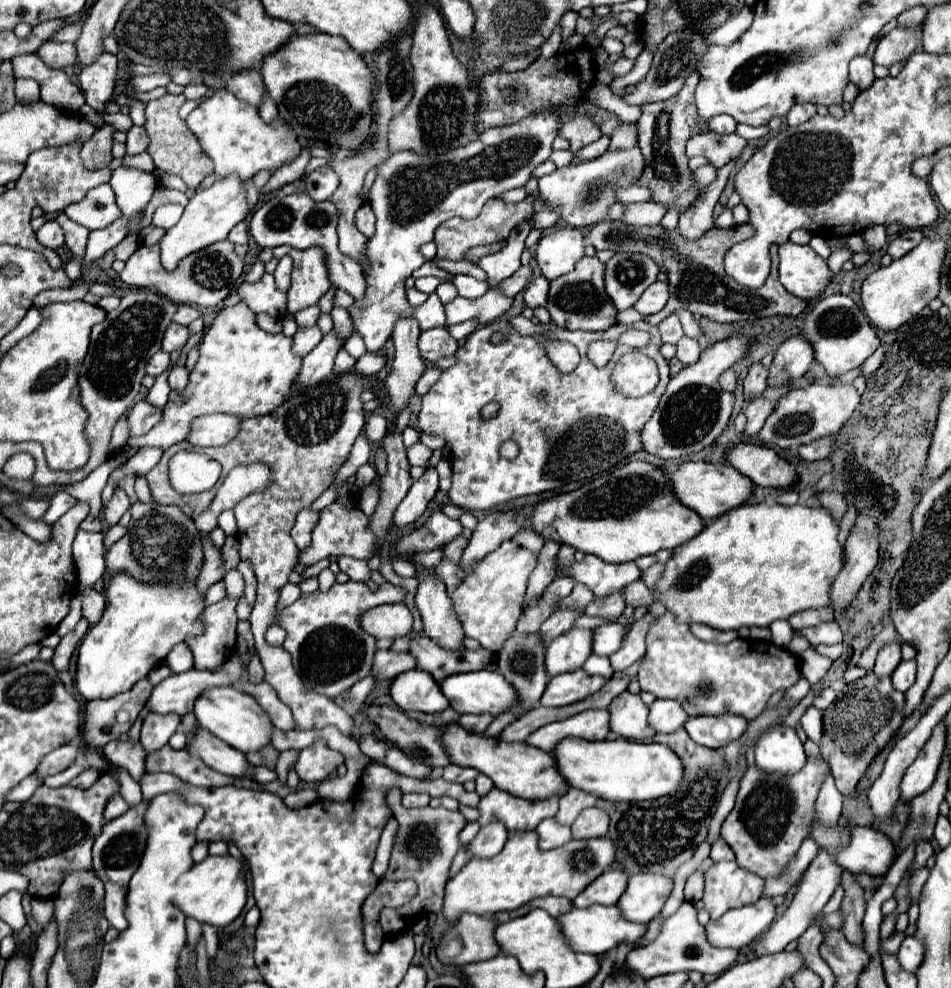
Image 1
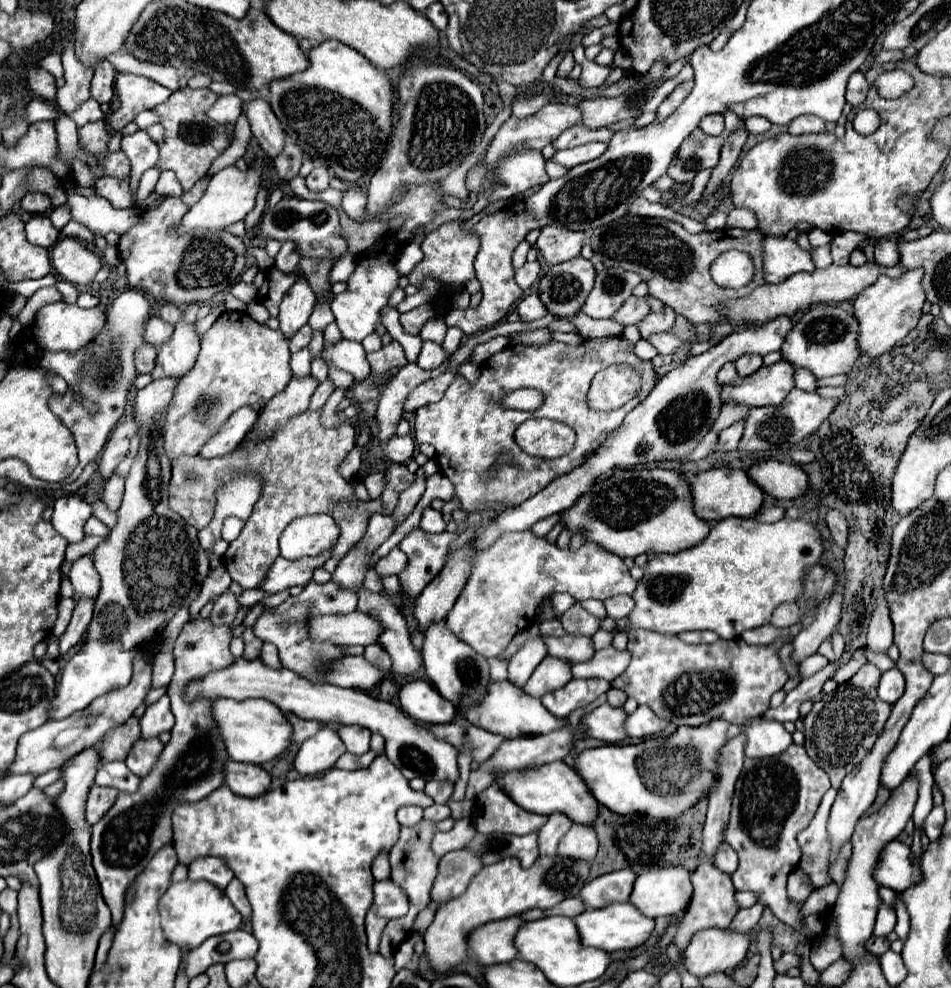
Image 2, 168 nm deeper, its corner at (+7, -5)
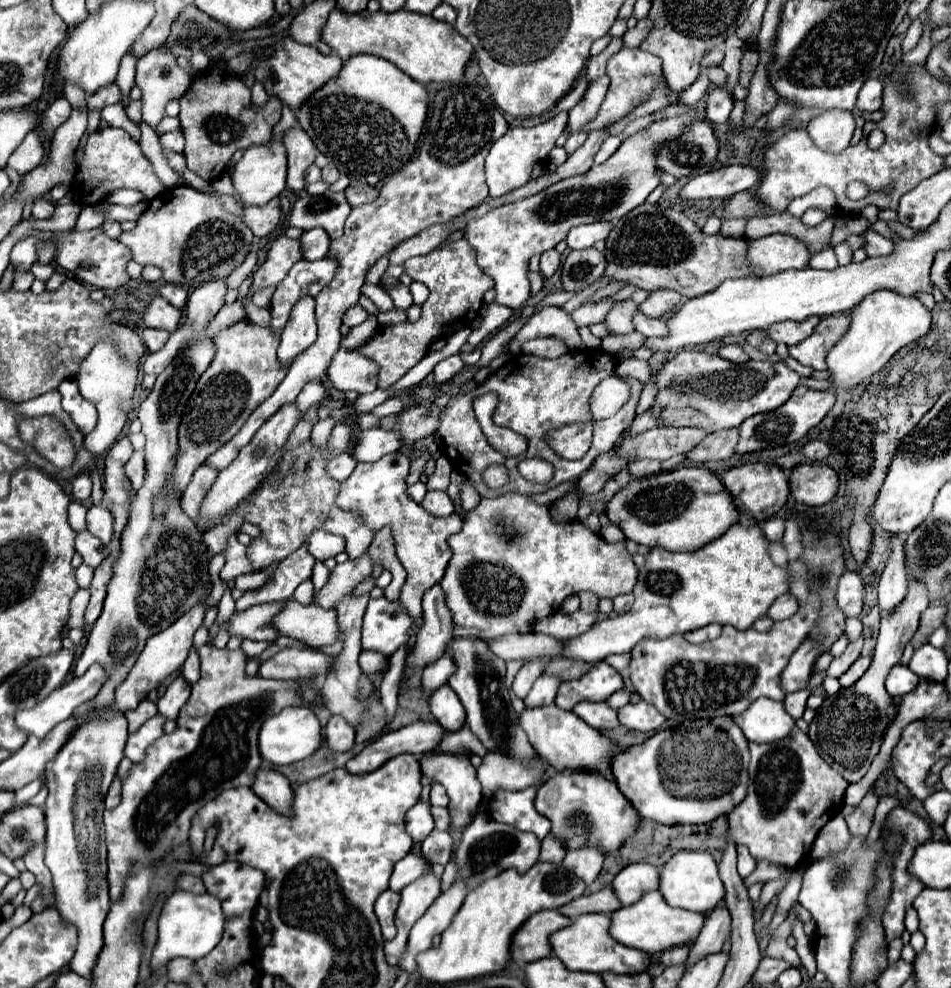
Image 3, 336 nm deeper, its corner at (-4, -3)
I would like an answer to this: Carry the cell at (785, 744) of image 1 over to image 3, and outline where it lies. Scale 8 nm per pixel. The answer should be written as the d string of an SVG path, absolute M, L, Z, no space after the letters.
M759 698L757 702L749 704L745 712L735 714L733 720L751 742L781 740L795 726L795 720L787 714L783 702L771 698Z

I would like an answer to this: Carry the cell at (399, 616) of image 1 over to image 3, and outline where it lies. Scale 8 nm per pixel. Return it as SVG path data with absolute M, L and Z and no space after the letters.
M293 598L287 600L285 610L271 618L271 626L281 636L297 638L313 648L329 646L339 640L339 624L335 610L325 610L315 604L303 606Z

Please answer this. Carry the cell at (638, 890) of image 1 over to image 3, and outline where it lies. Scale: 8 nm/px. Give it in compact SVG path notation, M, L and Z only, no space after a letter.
M677 852L661 870L659 890L671 906L693 910L693 912L711 910L725 896L725 888L717 872L717 862L709 852Z

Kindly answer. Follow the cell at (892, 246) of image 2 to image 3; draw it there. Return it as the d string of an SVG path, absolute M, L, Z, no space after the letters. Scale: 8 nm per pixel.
M867 230L865 234L865 254L867 256L887 256L893 252L893 242L883 238L881 234L873 232L873 230Z

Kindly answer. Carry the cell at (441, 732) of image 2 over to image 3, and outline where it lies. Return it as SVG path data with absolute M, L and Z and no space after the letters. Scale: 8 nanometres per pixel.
M415 722L403 726L369 742L357 756L353 756L345 764L345 770L349 774L365 774L377 770L381 764L385 764L389 758L397 754L429 752L441 742L443 734L445 730L437 722Z

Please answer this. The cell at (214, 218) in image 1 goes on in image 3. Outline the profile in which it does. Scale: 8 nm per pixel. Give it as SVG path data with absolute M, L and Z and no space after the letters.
M283 106L283 116L281 120L273 126L271 132L271 142L267 144L257 144L257 146L249 146L243 154L243 158L235 164L233 170L233 186L237 190L237 194L241 196L241 206L265 206L271 198L279 196L285 188L285 178L287 178L287 156L285 156L285 144L283 144L283 136L285 130L297 128L297 116L289 106Z

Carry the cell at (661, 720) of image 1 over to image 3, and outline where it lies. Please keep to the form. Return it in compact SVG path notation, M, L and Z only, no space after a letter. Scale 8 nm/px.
M641 700L637 704L623 706L621 710L617 710L617 718L629 730L639 730L639 732L659 730L661 724L665 722L661 712L653 704L649 704L645 700Z

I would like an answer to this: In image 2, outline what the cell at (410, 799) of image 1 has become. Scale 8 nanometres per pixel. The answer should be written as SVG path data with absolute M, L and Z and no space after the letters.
M404 806L398 810L398 822L402 826L414 826L422 820L422 808L420 806Z

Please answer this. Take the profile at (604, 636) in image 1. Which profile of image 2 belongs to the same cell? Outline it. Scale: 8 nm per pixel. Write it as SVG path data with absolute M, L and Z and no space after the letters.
M566 634L562 638L546 638L546 646L548 646L548 654L562 658L562 660L570 660L570 662L582 662L582 660L590 660L590 656L594 654L594 648L590 648L590 636L574 636L574 634Z

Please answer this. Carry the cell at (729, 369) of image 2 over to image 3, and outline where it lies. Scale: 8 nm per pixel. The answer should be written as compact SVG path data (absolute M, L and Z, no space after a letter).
M723 344L719 348L719 356L725 360L731 360L731 362L747 362L749 360L749 356L745 354L745 350L739 344Z

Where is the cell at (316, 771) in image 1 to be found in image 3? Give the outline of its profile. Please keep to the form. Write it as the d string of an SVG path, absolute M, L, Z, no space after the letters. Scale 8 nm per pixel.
M331 716L325 726L325 742L333 752L347 752L353 748L355 728L341 716Z

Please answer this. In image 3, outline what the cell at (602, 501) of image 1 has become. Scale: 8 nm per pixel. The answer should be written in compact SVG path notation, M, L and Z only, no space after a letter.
M681 466L673 472L661 472L659 476L631 480L629 486L617 492L613 500L607 504L607 516L613 524L621 526L621 530L625 532L625 538L637 544L645 544L649 548L663 546L671 552L699 550L701 546L719 538L733 524L739 522L739 510L737 506L733 506L733 498L729 498L729 492L725 490L721 478L709 472L707 468L695 468L695 466Z

